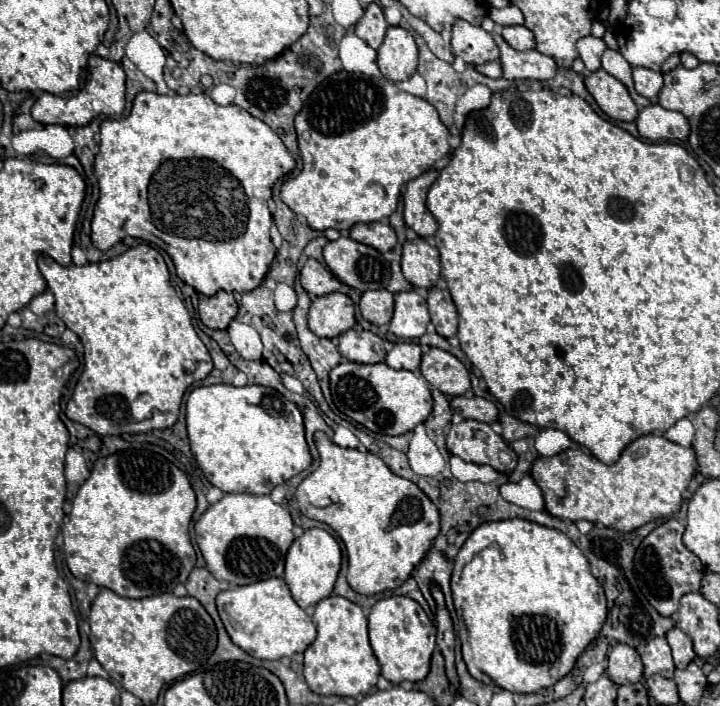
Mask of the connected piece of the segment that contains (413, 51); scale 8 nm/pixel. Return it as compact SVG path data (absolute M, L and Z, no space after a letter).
M390 26L378 48L376 64L384 78L392 82L408 80L418 64L418 48L412 34L400 26Z

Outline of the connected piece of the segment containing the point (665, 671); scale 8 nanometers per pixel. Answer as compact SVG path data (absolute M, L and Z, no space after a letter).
M652 638L646 644L646 650L642 652L642 664L644 664L646 676L660 674L664 678L672 678L674 662L672 662L672 654L666 638Z

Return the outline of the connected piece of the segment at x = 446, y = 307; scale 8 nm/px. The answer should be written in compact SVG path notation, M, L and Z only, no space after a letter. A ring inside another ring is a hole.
M430 288L428 290L428 310L432 314L432 324L436 332L444 338L452 338L458 332L458 312L448 290Z

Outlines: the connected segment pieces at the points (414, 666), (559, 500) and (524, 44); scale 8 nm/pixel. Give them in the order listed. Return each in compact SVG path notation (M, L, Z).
M390 596L378 600L370 610L368 628L372 650L386 680L390 680L392 684L400 684L404 680L418 682L426 678L436 648L436 626L416 600L408 596Z
M646 434L626 446L616 464L602 464L582 448L570 448L550 458L538 458L530 476L542 488L546 510L556 518L600 522L608 528L630 532L648 522L676 514L682 496L696 474L696 452L668 442L664 436Z
M504 26L502 38L514 48L514 50L532 50L536 46L534 34L526 26Z

